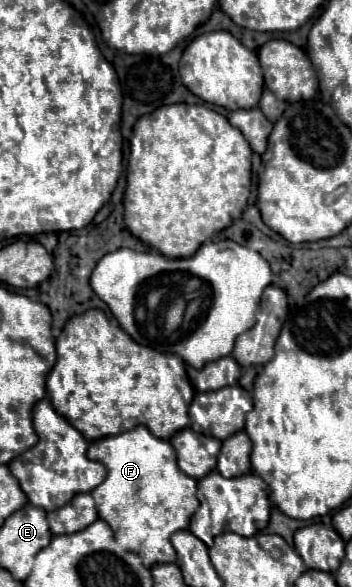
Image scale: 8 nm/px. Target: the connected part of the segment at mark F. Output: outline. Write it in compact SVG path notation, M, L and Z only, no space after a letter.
M136 426L128 432L116 434L116 436L106 436L102 440L94 440L88 446L86 456L90 460L102 462L108 468L106 480L92 490L92 496L96 500L98 516L110 524L116 536L116 544L128 552L134 552L142 558L146 568L152 568L154 564L168 564L176 562L176 550L170 542L170 536L176 530L184 530L190 524L190 518L196 508L198 508L198 498L196 498L197 481L190 476L186 476L176 462L176 452L168 440L160 440L150 434L146 426Z

